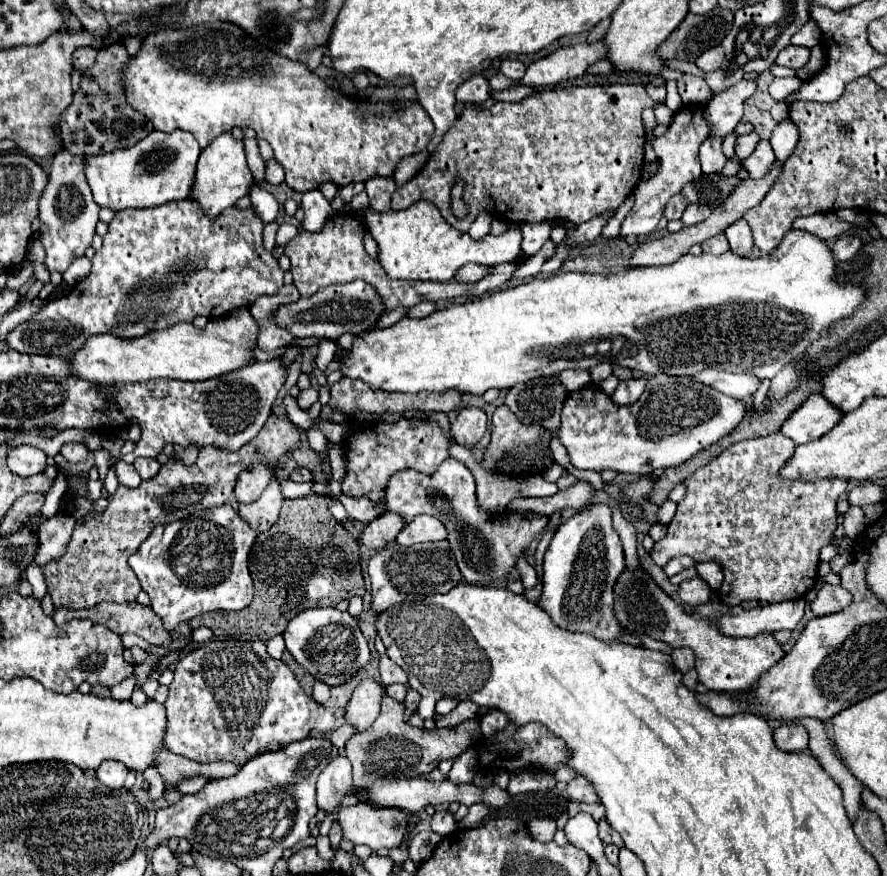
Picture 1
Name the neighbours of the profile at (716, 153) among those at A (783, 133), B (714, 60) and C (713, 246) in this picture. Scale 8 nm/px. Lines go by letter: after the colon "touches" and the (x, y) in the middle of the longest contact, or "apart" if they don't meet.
A: apart
B: apart
C: apart

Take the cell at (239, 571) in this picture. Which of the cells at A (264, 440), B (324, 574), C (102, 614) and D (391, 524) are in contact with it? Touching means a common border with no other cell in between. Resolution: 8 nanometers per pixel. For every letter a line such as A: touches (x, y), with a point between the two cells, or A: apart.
A: touches (151, 531)
B: touches (252, 584)
C: touches (161, 619)
D: apart

